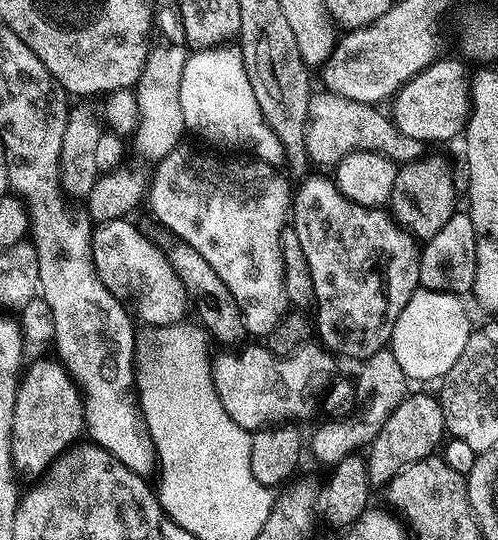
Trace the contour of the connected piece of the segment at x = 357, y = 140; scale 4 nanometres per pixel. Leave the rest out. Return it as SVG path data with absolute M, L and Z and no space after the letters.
M328 93L314 94L309 100L309 128L307 129L307 149L310 164L336 168L343 157L356 151L377 151L392 163L402 165L422 158L427 151L426 144L415 137L407 137L394 124L388 114L381 112L380 106L343 99Z

